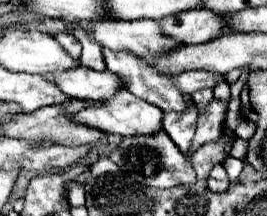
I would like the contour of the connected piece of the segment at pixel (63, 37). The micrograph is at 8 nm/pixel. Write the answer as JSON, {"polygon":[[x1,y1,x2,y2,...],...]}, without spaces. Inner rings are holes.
{"polygon":[[57,34,55,36,55,40,63,46,63,50,71,56,71,58,79,58,81,56,81,44,79,44,79,40,73,36,73,34]]}

